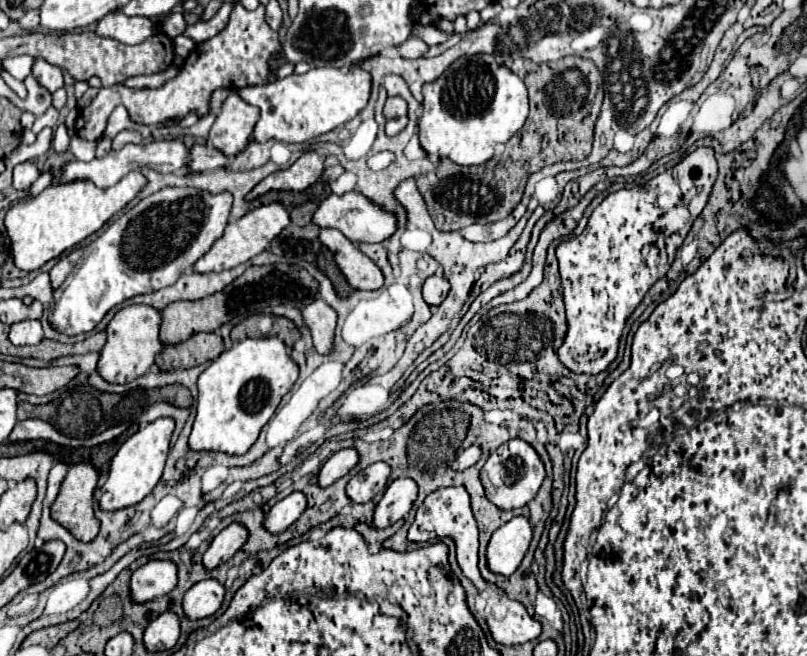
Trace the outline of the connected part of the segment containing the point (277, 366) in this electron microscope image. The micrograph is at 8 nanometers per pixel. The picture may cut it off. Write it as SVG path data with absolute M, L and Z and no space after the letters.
M259 337L243 339L223 351L199 375L197 417L189 435L193 451L223 451L245 455L257 441L261 427L275 413L281 397L295 385L299 377L297 363L289 357L281 339Z

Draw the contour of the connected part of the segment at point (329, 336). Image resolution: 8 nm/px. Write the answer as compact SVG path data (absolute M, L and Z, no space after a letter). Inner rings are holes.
M321 297L303 309L303 321L313 333L313 345L321 355L335 351L335 309L329 307Z

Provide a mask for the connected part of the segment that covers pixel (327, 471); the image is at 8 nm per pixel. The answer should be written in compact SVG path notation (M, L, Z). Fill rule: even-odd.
M355 449L337 451L335 455L331 455L323 463L323 467L321 467L319 475L317 475L317 485L319 487L329 487L331 483L335 483L343 475L347 475L357 465L357 461L359 461L359 455L357 455Z

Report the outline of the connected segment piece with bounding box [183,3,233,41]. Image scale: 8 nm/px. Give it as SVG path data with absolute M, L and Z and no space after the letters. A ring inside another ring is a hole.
M225 3L225 5L217 11L215 17L211 17L209 21L201 21L201 19L199 19L197 23L189 25L189 27L183 31L183 35L185 35L185 37L191 37L193 41L207 41L207 39L215 37L215 35L227 25L231 7L233 7L233 3Z

